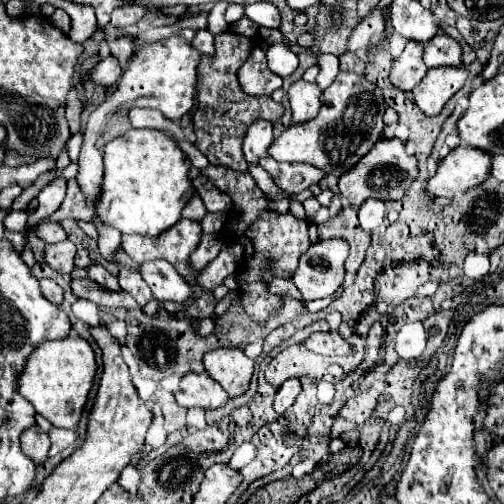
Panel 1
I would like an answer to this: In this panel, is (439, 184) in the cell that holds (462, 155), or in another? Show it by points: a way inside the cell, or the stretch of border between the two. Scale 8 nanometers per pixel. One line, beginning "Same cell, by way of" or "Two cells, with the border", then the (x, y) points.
Same cell, by way of (456, 173)

